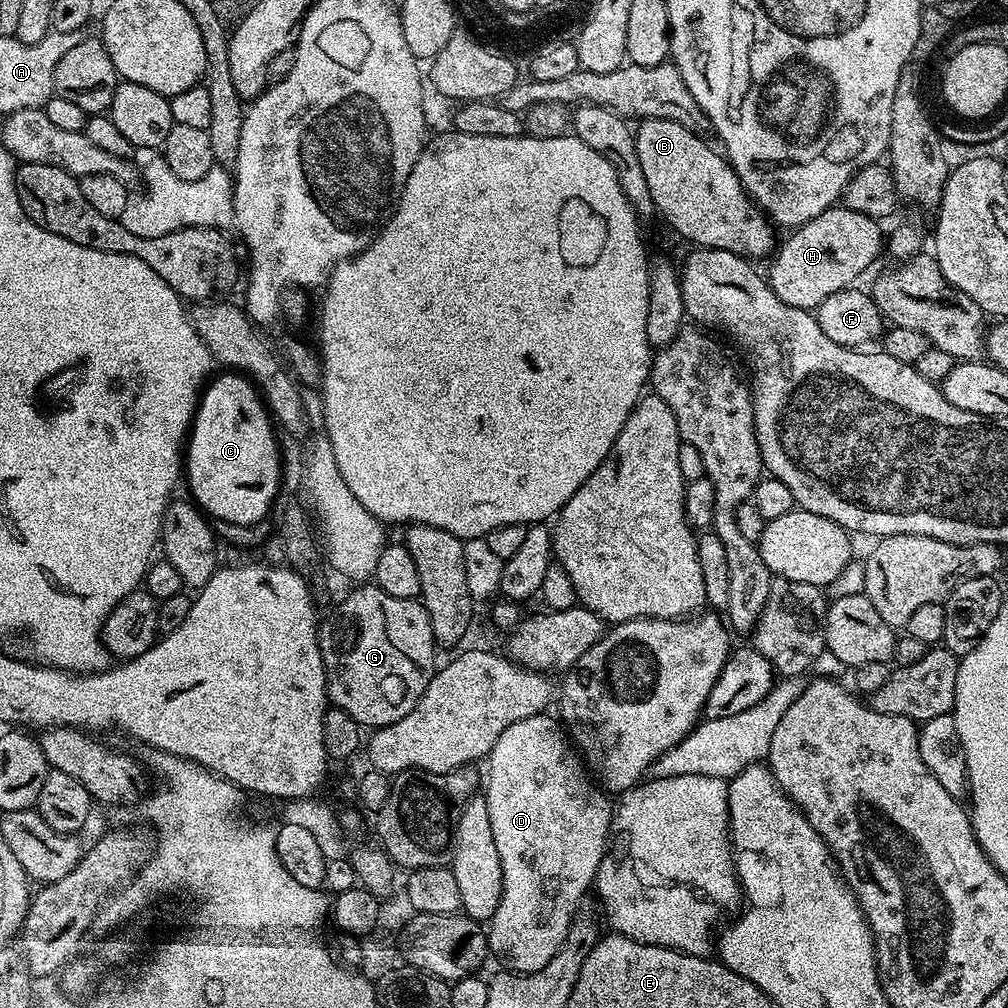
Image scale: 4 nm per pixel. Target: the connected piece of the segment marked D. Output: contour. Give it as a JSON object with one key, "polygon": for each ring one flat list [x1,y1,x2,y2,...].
{"polygon":[[541,714,522,718,522,722,514,722,514,726,506,726,506,730,502,730,502,734,498,734,498,742,494,742,491,752,486,757,486,765,488,764,486,788,488,784,488,789,483,795,490,810,490,830,494,830,494,846,498,846,498,858,502,862,502,898,498,902,498,910,486,928,488,950,493,957,497,956,508,967,505,969,516,974,542,970,546,966,546,962,550,962,550,958,554,958,554,954,558,954,558,950,570,930,570,922,576,908,580,905,580,901,589,895,588,892,593,887,596,871,610,843,614,815,613,801,608,801,609,797,594,783,583,759,574,751,565,729,558,723,557,717,548,715]]}

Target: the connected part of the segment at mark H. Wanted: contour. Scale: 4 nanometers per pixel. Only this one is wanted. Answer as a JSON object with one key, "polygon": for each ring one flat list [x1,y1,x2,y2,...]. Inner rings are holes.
{"polygon":[[843,206,828,208,818,218,810,218,810,222,801,224,799,228,787,233,788,241,781,243,771,257,772,265,766,271,768,285,782,302,795,308,815,310,822,301,830,298,838,290,855,285,856,279,879,258,880,252,886,248,886,232,883,232,881,221,870,218,866,214,858,214,858,210,850,210]]}

